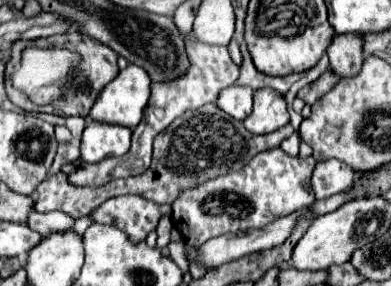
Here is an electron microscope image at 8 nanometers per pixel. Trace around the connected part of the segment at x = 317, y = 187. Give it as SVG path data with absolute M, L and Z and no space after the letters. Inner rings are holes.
M328 159L318 163L312 173L312 187L316 199L328 199L330 195L348 191L354 183L354 175L356 171L338 159Z

